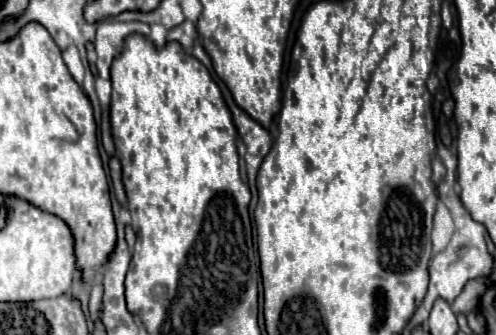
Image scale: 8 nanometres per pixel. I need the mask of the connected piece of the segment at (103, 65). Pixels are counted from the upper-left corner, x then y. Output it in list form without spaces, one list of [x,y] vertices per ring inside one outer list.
[[[104,20],[98,24],[96,30],[96,68],[98,68],[98,76],[104,80],[110,80],[110,64],[112,60],[120,54],[124,38],[132,32],[140,32],[140,34],[150,34],[150,26],[144,22],[112,22],[112,20]]]

